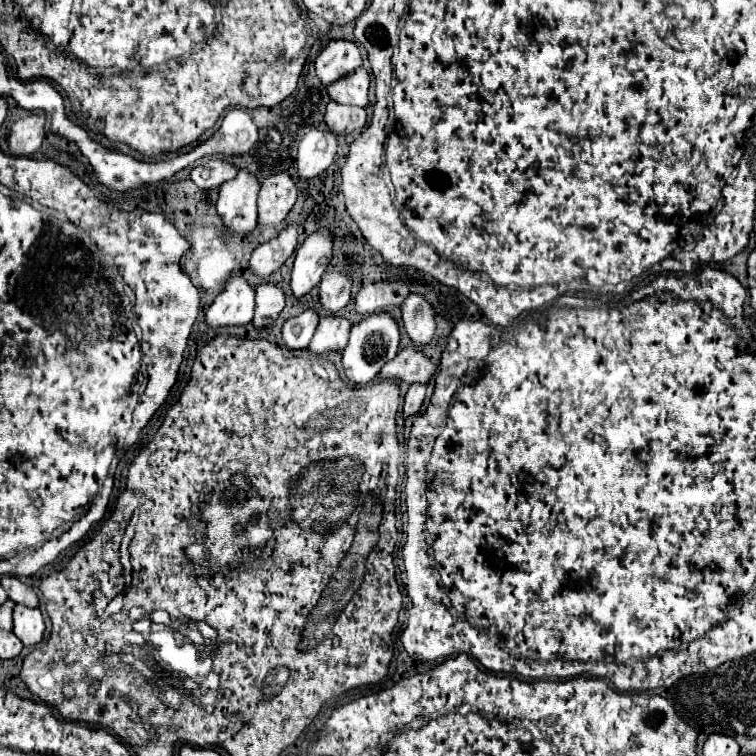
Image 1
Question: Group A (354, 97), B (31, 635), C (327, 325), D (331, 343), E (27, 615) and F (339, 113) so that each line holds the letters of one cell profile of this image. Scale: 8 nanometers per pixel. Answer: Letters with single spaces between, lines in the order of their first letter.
A
B E
C D
F

